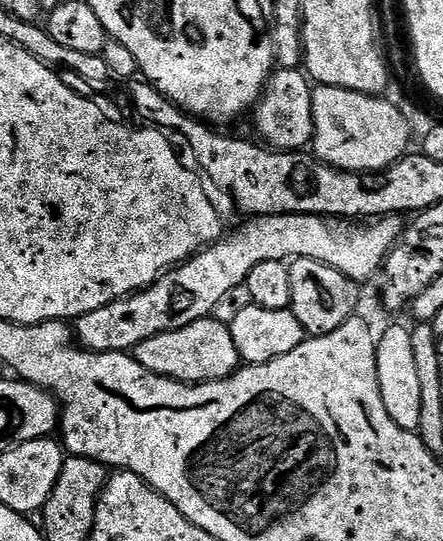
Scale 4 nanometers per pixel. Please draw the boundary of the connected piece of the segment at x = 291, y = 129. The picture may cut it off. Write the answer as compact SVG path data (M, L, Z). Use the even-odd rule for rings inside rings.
M283 69L272 73L271 80L258 105L253 110L255 129L262 140L272 149L280 151L303 151L312 144L315 135L313 123L312 82L306 72L295 69Z

